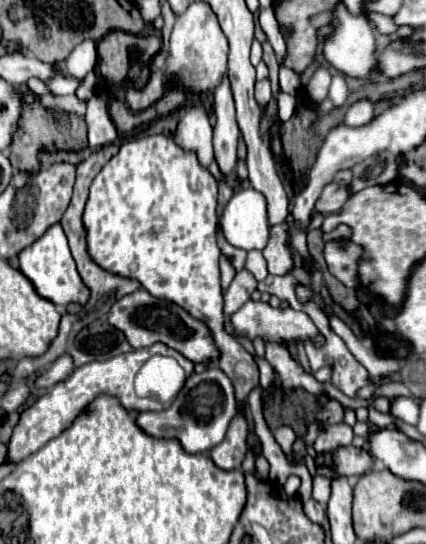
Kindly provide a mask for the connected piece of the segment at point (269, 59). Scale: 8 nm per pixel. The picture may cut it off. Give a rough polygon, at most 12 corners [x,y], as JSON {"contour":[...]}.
{"contour":[[263,43],[263,61],[269,67],[269,81],[277,87],[279,65],[269,43]]}

